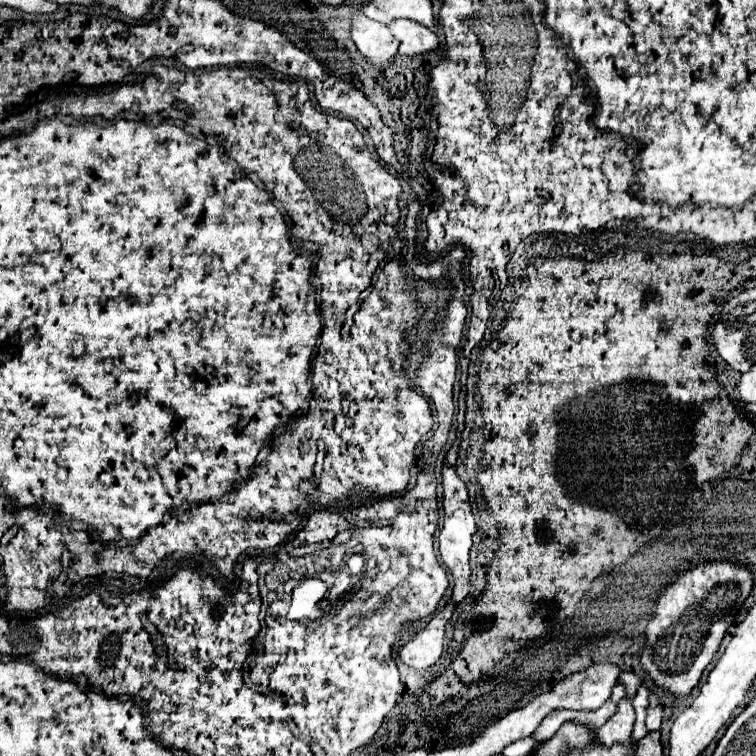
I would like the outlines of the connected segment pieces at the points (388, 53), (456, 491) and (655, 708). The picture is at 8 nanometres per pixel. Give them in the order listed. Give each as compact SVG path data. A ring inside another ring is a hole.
M361 10L353 14L351 38L357 44L357 50L377 66L387 66L399 48L399 40L393 38L389 28L367 18Z
M451 464L443 466L443 510L445 510L445 520L443 520L443 528L439 532L439 552L441 552L441 560L443 564L451 570L453 576L453 594L451 594L451 602L461 602L467 592L469 592L469 548L471 548L471 538L477 532L473 514L471 514L471 506L469 506L469 496L467 496L467 488L465 484L459 480L459 476L455 474L455 468Z
M649 690L649 708L647 708L647 732L659 732L663 720L663 704L655 690Z

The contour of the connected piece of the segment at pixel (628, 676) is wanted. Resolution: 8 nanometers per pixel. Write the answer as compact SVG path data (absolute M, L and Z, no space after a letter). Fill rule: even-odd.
M629 670L629 672L621 672L619 674L619 680L621 682L625 682L625 688L627 688L627 696L629 696L629 692L635 692L637 690L637 686L641 686L641 676L637 676L633 670Z

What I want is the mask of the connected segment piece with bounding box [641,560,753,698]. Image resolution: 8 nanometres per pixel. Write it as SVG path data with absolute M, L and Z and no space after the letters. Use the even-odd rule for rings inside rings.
M723 560L723 562L701 562L697 566L691 566L689 570L685 570L683 576L679 576L673 584L665 588L665 592L657 602L655 616L651 624L647 624L647 642L641 652L641 664L647 670L647 674L655 680L657 686L673 692L679 698L689 696L691 688L699 682L701 672L713 660L725 630L733 624L733 618L739 606L749 596L751 586L753 586L753 578L747 568L743 568L741 564Z

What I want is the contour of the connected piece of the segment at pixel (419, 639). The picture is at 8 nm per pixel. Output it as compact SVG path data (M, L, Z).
M445 604L443 610L437 610L431 616L431 620L419 632L415 632L407 644L399 648L399 660L403 664L415 670L423 670L439 660L443 648L445 624L451 618L453 608L455 604Z

